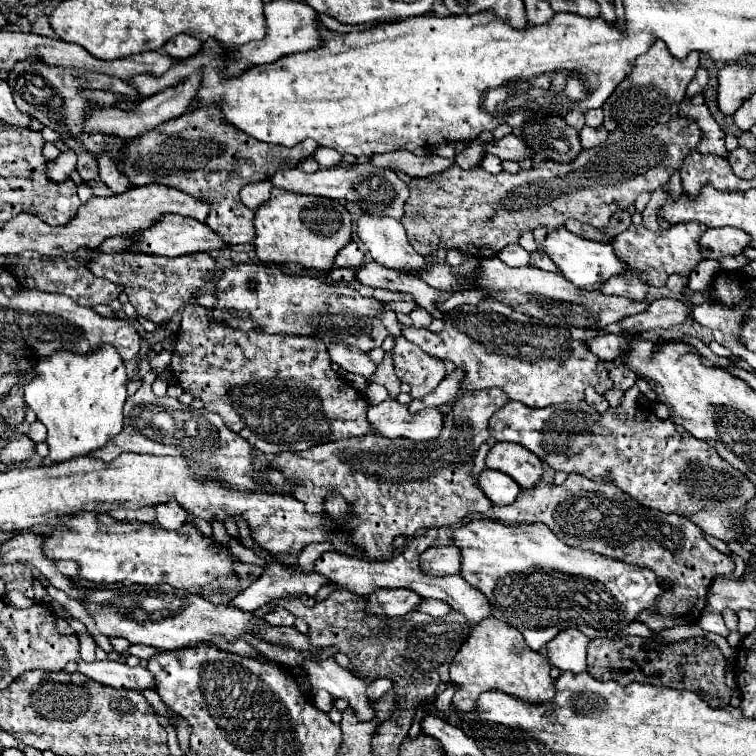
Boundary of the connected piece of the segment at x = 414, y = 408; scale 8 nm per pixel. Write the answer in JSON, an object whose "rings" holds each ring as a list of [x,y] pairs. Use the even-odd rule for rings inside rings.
{"rings":[[[456,368],[456,372],[446,376],[434,392],[426,394],[422,400],[412,400],[410,406],[408,406],[410,412],[418,412],[418,410],[428,408],[428,406],[442,406],[442,404],[456,400],[458,392],[460,392],[460,382],[462,382],[462,370]]]}

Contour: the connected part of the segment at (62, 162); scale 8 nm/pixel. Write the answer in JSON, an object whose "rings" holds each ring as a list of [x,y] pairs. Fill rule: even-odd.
{"rings":[[[72,150],[62,152],[56,160],[52,160],[48,164],[48,176],[50,176],[50,180],[54,180],[54,182],[66,180],[70,176],[70,172],[76,168],[76,160],[78,160],[76,152],[72,152]]]}

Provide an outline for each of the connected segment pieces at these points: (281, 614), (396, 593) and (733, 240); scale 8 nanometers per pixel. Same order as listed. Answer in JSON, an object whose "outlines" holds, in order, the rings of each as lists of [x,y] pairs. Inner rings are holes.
{"outlines":[[[[278,606],[276,610],[264,614],[262,620],[266,620],[266,624],[272,624],[272,626],[294,626],[294,620],[296,618],[286,608]]],[[[378,588],[368,598],[368,612],[376,616],[404,616],[414,612],[422,602],[422,596],[410,588]]],[[[708,228],[700,240],[702,258],[720,260],[740,254],[750,242],[750,236],[738,228]]]]}

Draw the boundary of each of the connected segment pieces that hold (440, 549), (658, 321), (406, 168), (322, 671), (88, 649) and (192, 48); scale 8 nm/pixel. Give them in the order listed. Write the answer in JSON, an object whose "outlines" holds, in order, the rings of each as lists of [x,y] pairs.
{"outlines":[[[[454,544],[448,546],[432,546],[420,554],[420,568],[430,576],[448,576],[458,574],[462,564],[462,556]]],[[[660,298],[660,300],[654,300],[646,312],[636,316],[636,324],[640,324],[644,330],[672,328],[676,324],[686,322],[688,314],[690,314],[688,304],[672,298]]],[[[396,150],[396,152],[386,152],[386,154],[372,154],[370,164],[378,168],[394,168],[414,178],[414,176],[428,176],[434,172],[444,172],[446,168],[454,164],[454,160],[440,158],[436,154],[416,156],[406,150]]],[[[326,658],[322,662],[306,660],[302,668],[310,676],[310,684],[314,688],[330,692],[334,698],[342,698],[354,710],[356,718],[366,722],[376,718],[376,710],[372,708],[370,698],[366,696],[366,680],[354,676],[350,670],[338,666],[334,658]]],[[[80,632],[78,638],[80,638],[80,658],[86,662],[92,662],[94,660],[94,648],[96,648],[94,638],[88,632]]],[[[178,34],[174,38],[170,38],[164,44],[164,50],[168,56],[172,58],[188,58],[194,56],[198,50],[202,48],[202,42],[190,34]]]]}

